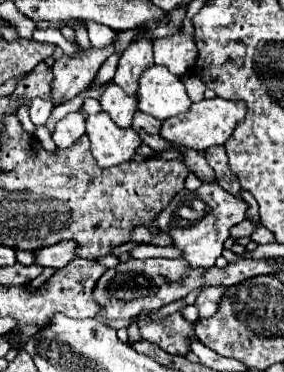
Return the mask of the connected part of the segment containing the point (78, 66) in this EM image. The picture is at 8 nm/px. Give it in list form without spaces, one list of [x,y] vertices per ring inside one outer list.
[[[114,45],[106,49],[90,49],[80,57],[60,57],[54,67],[54,81],[52,81],[52,91],[50,97],[54,105],[66,103],[74,99],[78,93],[82,93],[90,81],[96,77],[100,65],[114,53]]]

